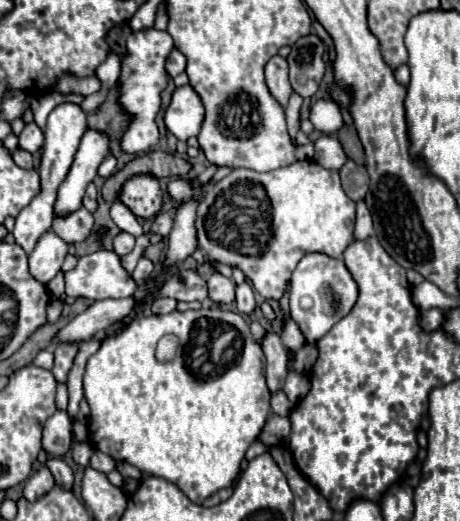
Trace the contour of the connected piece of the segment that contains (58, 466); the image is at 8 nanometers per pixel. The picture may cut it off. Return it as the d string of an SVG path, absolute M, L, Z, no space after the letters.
M49 458L47 468L53 472L57 486L61 486L65 490L73 488L73 470L63 462L63 458Z

